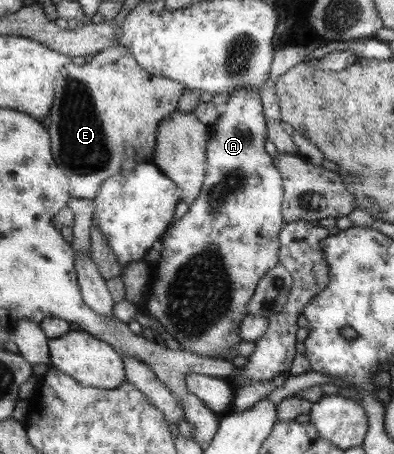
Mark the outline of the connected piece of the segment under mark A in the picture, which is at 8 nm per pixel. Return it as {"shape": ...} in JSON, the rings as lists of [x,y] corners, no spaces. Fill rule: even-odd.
{"shape":[[[251,87],[245,89],[237,89],[235,93],[231,93],[229,101],[222,106],[219,118],[211,125],[211,135],[206,146],[206,178],[202,185],[201,191],[197,199],[189,206],[189,211],[185,217],[181,217],[180,221],[170,223],[169,229],[162,235],[160,241],[163,250],[160,252],[160,259],[157,263],[151,265],[151,274],[148,289],[146,290],[145,302],[143,305],[150,313],[150,317],[157,319],[164,327],[167,333],[170,333],[182,348],[190,353],[201,357],[221,358],[219,354],[225,354],[227,350],[231,350],[233,346],[242,343],[239,335],[240,321],[250,313],[249,300],[255,293],[258,281],[268,272],[279,264],[280,241],[279,234],[283,227],[284,219],[282,217],[283,203],[283,178],[280,171],[275,167],[274,159],[265,152],[265,141],[267,136],[267,124],[265,116],[263,116],[263,107],[261,103],[260,93]]]}

